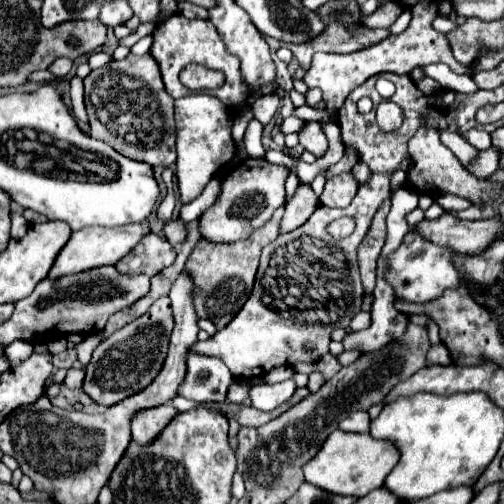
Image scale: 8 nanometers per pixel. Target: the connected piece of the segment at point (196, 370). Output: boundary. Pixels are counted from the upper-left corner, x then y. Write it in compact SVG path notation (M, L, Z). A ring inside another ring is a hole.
M189 354L187 374L177 394L195 402L225 402L231 382L233 376L221 360Z

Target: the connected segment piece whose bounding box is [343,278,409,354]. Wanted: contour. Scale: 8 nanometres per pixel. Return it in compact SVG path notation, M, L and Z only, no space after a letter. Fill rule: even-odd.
M379 278L373 290L373 306L371 306L371 324L359 332L347 332L343 338L345 350L357 350L359 354L379 352L381 348L397 342L405 336L409 324L409 316L399 312L393 306L391 286Z

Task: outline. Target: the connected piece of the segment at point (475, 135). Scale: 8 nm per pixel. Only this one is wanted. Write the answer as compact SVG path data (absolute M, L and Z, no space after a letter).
M471 130L471 132L465 132L463 138L467 142L471 142L473 146L477 146L479 150L487 150L491 146L491 134L489 132L483 132L483 130Z

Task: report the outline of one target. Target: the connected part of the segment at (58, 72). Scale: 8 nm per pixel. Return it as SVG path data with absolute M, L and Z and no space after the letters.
M57 58L47 70L49 70L53 76L65 76L65 74L71 72L71 68L73 68L73 60L69 60L69 58Z

